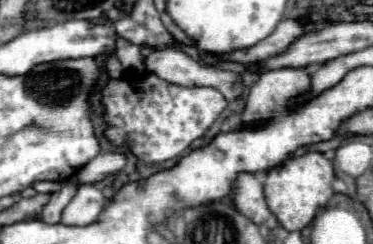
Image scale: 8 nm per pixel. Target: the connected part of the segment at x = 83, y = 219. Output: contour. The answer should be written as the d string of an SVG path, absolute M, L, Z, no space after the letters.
M81 185L73 201L65 207L61 223L73 227L97 223L101 217L101 209L107 209L109 203L111 201L95 185Z

